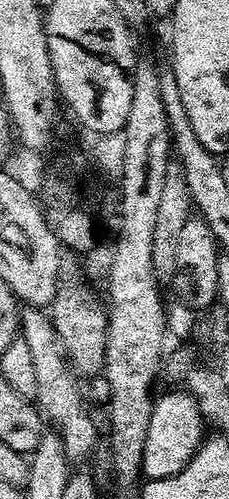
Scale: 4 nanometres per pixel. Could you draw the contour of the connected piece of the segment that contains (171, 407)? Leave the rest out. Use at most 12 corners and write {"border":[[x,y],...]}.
{"border":[[185,389],[154,400],[142,474],[175,476],[205,438]]}

